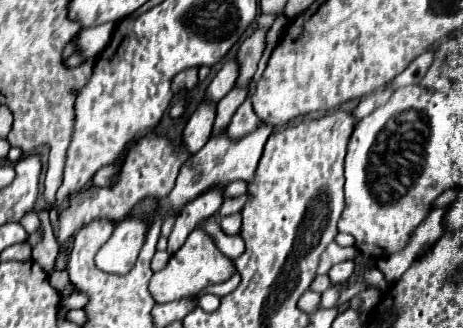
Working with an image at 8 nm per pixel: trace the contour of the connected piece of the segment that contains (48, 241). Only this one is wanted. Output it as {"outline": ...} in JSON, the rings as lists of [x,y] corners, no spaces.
{"outline":[[[44,208],[38,213],[39,220],[43,226],[43,240],[32,249],[32,260],[38,263],[48,275],[52,273],[54,261],[58,256],[60,245],[53,235],[49,211]]]}

